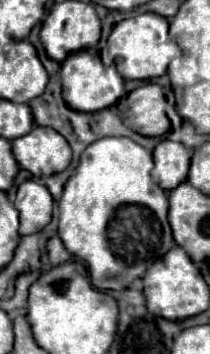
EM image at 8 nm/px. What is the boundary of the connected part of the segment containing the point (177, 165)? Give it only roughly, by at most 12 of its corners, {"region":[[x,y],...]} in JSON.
{"region":[[162,140],[152,178],[164,190],[186,180],[192,150]]}

